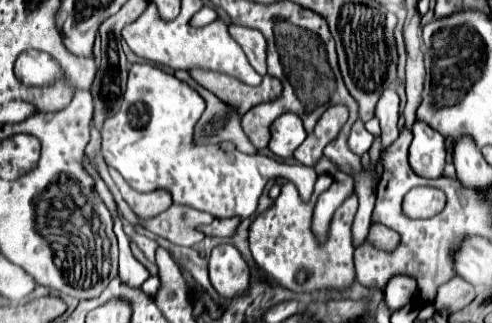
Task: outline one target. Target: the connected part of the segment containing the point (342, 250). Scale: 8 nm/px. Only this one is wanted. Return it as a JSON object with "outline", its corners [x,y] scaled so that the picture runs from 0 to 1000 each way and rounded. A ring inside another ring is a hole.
{"outline":[[[650,542],[638,573],[638,604],[626,628],[614,628],[598,567],[577,567],[561,628],[537,653],[512,697],[508,697],[508,777],[516,808],[569,882],[598,895],[598,901],[634,901],[634,895],[699,895],[711,889],[720,870],[720,765],[715,765],[715,684],[728,653],[728,610],[711,604],[695,641],[679,659],[679,703],[667,709],[667,740],[650,752],[634,721],[634,659],[642,616],[654,591],[675,573],[671,542]],[[610,839],[626,839],[622,876],[606,876],[602,851]]]}

